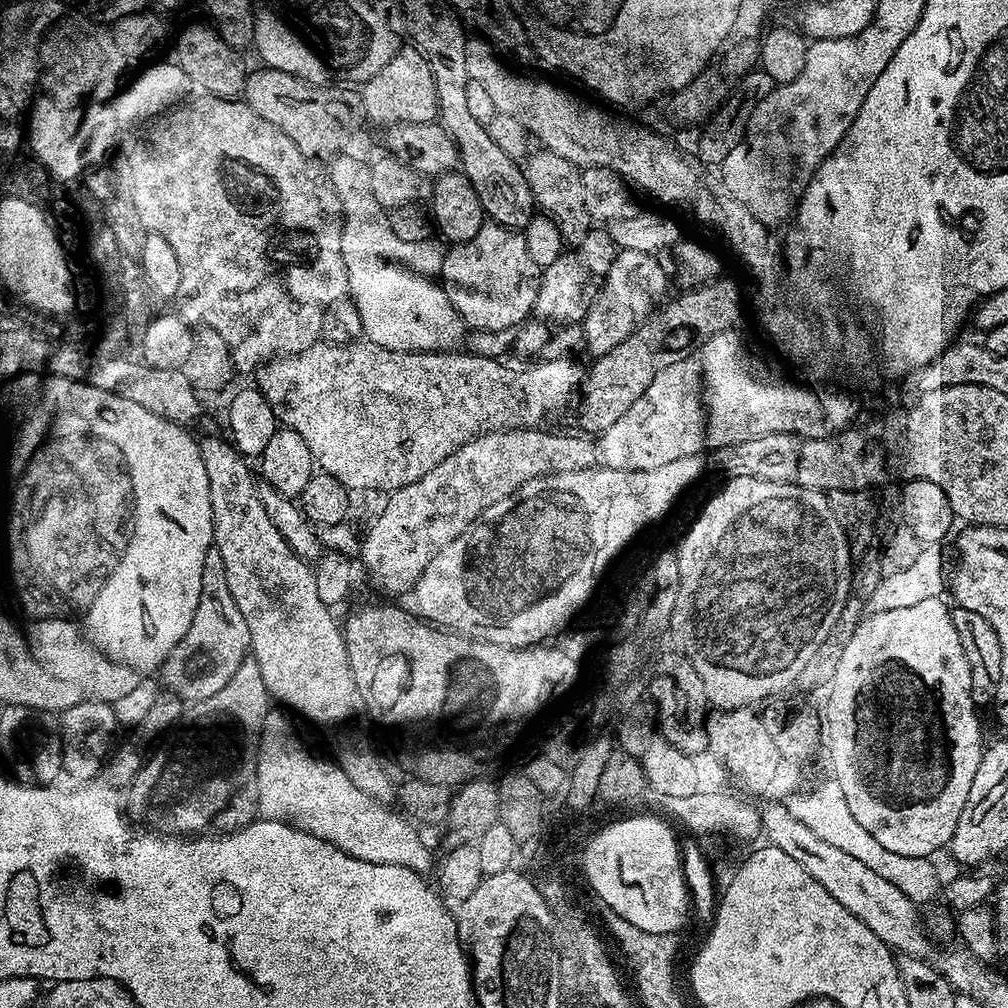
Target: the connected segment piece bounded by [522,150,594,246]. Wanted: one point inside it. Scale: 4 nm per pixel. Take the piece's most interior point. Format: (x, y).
(556, 185)

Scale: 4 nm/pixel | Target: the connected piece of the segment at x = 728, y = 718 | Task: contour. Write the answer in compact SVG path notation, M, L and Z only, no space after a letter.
M746 708L709 711L706 721L708 743L711 751L720 755L725 770L733 772L750 795L772 798L780 788L780 768L783 769L786 763L779 756L773 729L768 729L754 713Z

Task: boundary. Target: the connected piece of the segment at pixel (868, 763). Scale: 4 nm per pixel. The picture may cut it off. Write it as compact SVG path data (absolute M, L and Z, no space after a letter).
M937 598L930 602L920 602L918 606L906 606L906 610L890 610L869 619L859 627L846 654L843 655L842 662L838 665L838 674L835 675L836 686L827 697L828 713L825 711L822 716L826 725L826 744L828 748L832 747L832 764L836 767L835 783L840 786L847 805L862 827L894 854L932 858L939 848L947 849L951 845L952 836L962 818L962 810L970 798L970 786L974 786L974 776L978 774L978 766L984 757L986 747L984 732L980 729L980 716L976 713L976 700L972 697L974 660L966 647L964 637L960 635L953 613L950 608L948 612L944 602L943 599Z

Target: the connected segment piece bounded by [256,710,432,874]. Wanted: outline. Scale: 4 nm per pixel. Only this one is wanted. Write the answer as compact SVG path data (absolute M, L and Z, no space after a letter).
M276 710L269 711L264 719L256 765L260 791L258 808L265 817L279 818L301 828L359 860L382 866L404 866L421 874L431 870L432 852L403 820L405 817L354 783L335 759L315 756L304 748L303 742L288 729L287 718L279 716Z

